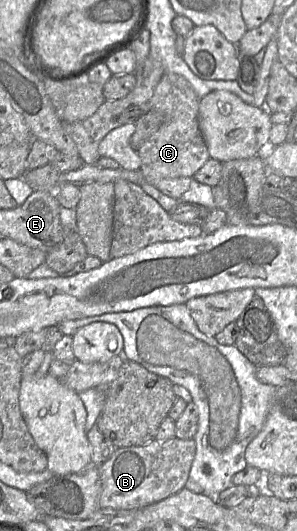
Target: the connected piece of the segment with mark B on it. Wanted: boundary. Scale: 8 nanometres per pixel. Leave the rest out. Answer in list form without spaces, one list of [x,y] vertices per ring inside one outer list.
[[[176,436],[145,445],[117,448],[111,457],[99,465],[101,479],[100,508],[140,509],[161,501],[183,489],[196,453],[192,439]]]

